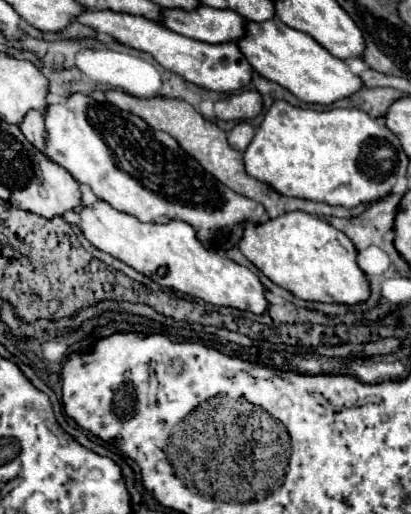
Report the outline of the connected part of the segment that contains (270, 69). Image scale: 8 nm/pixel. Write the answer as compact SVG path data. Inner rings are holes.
M277 18L267 20L265 24L247 22L247 34L239 40L239 48L263 78L287 88L301 102L329 106L363 88L363 80L353 74L343 60L331 56L331 52L327 52L311 36L289 28Z

